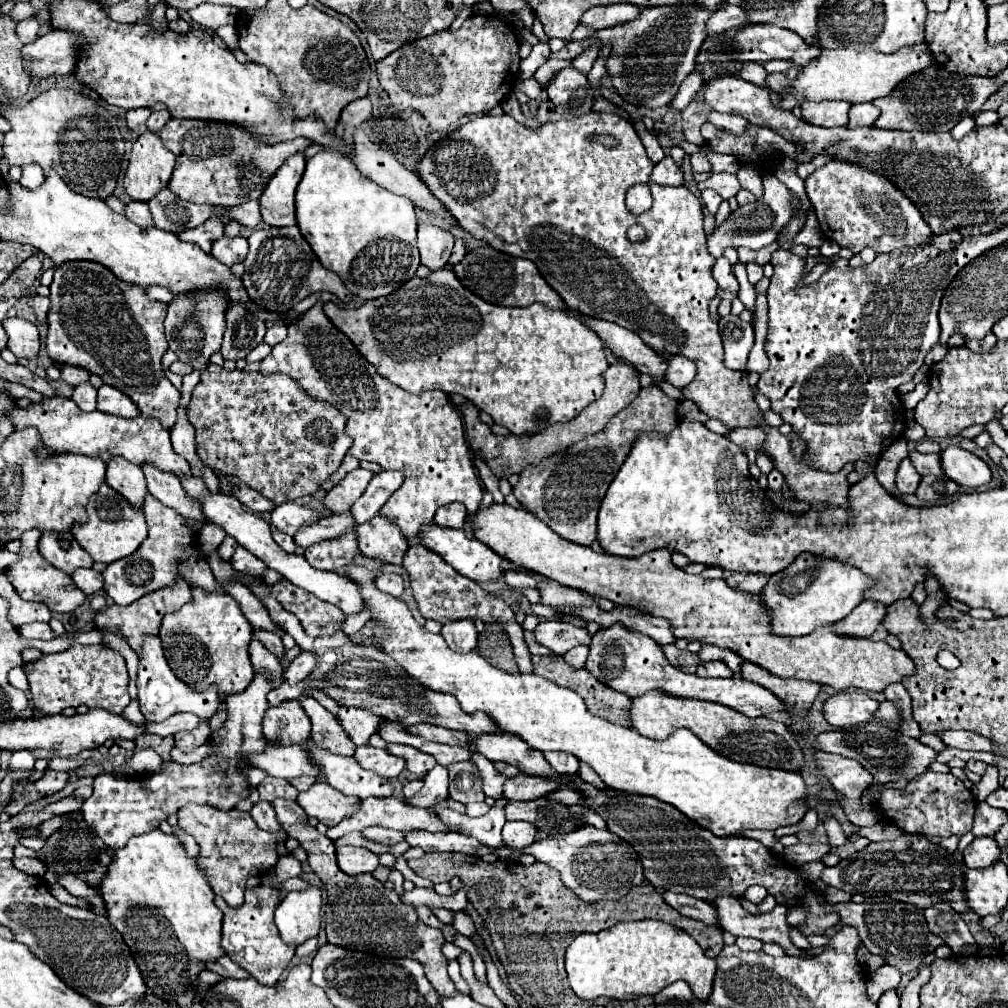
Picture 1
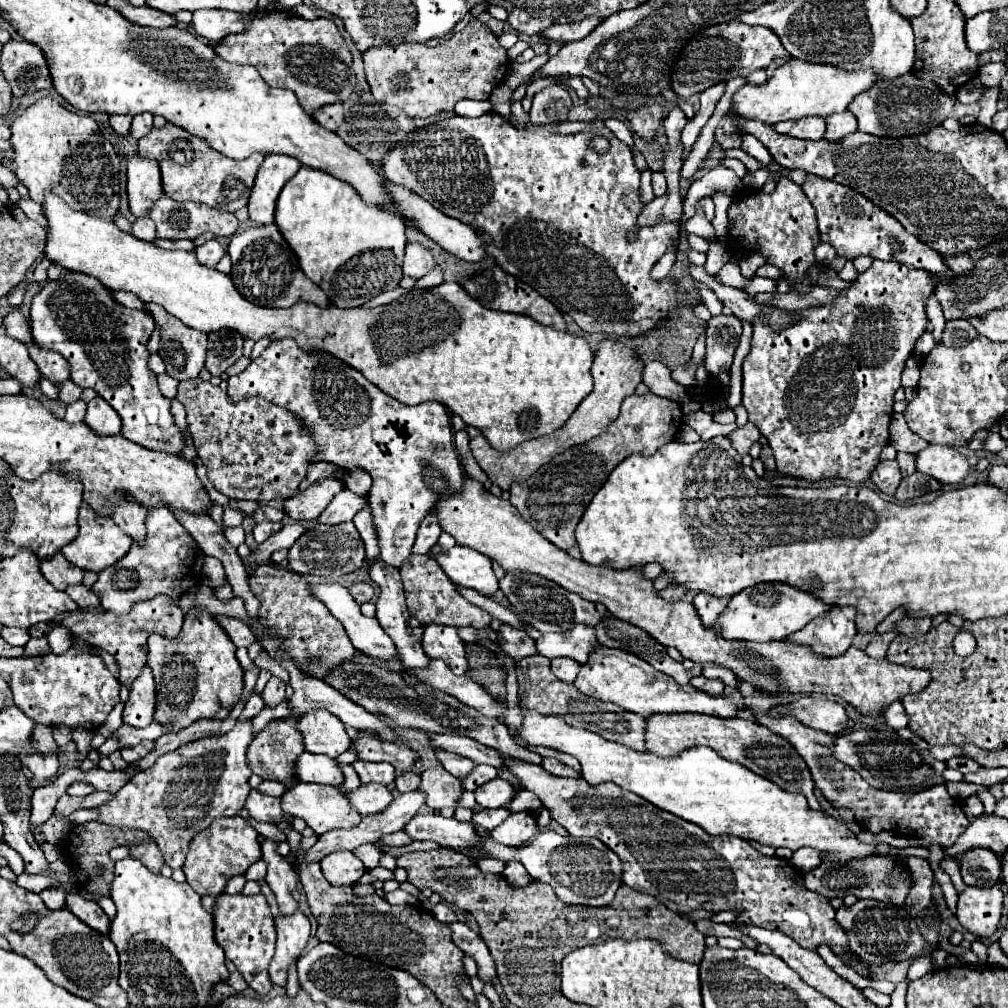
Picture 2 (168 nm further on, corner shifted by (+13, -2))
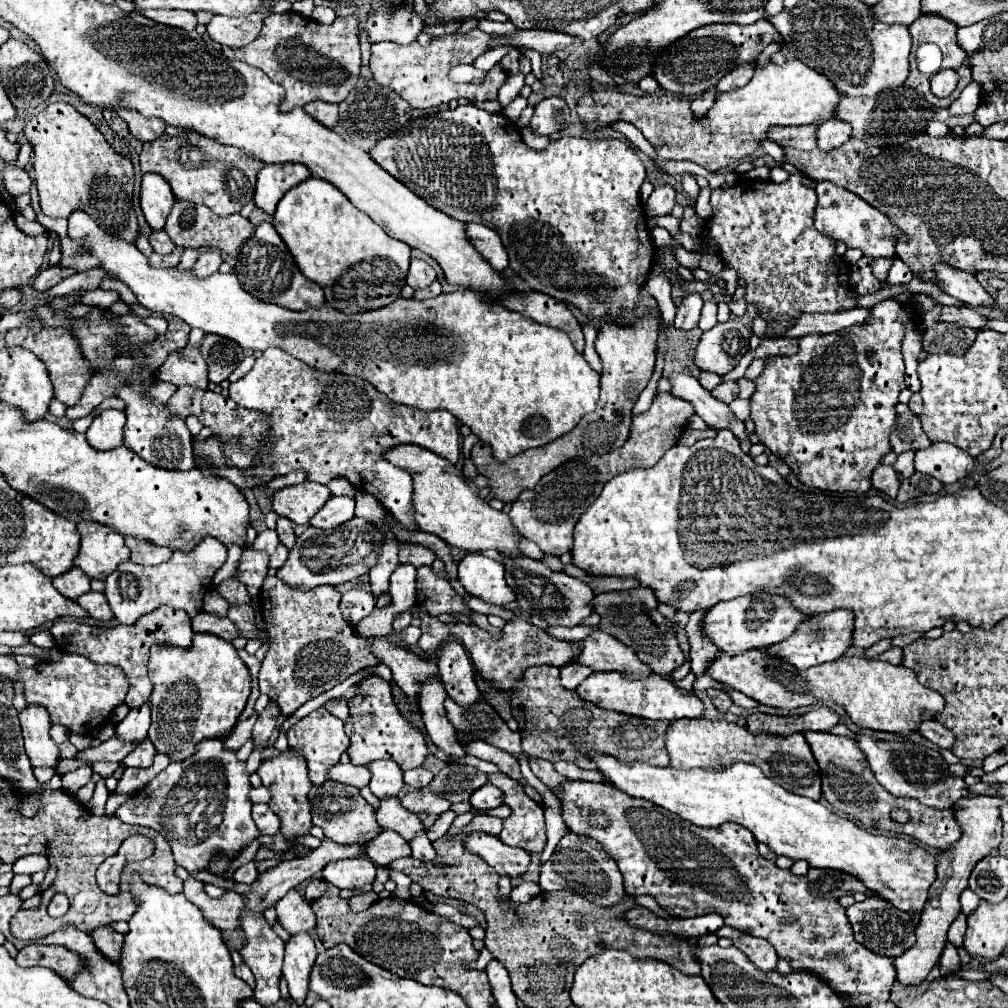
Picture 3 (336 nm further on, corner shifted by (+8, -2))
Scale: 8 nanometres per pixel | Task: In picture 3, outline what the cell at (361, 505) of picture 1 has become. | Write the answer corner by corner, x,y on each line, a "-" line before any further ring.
333,496
327,504
309,520
315,528
335,528
355,516
355,500
347,496

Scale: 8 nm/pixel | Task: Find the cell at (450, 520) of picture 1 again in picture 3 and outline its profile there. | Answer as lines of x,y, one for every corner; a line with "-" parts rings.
407,544
399,550
399,562
401,564
411,564
415,568
421,568
421,566
431,566
433,560
435,560
435,552
425,548
425,546
419,546
419,544

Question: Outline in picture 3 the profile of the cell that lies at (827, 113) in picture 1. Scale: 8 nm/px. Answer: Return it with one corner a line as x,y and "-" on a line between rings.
775,126
767,132
767,140
777,142
783,148
797,148
797,150
813,150
817,146
815,140
817,126

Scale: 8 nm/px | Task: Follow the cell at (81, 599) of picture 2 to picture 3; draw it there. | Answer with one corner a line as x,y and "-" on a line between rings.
87,592
87,594
83,594
77,602
79,602
81,608
85,608
85,610
89,612
89,616
95,618
95,620
111,620
111,618
113,618
113,610
111,610
105,594
101,594
101,592

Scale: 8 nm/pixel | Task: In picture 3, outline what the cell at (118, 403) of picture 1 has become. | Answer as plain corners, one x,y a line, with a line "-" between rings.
103,410
87,430
87,442
99,450
113,450
123,444
123,426
125,412
121,410

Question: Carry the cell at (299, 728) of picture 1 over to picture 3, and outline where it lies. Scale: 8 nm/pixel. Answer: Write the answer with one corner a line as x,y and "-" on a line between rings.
281,752
279,756
261,762
257,774
263,780
263,786
271,788
271,800
269,806
271,810
275,810
275,814
281,820
281,834
285,836
285,840
297,838
297,836
305,836
311,830
311,808
309,808
309,800
307,800
307,792
311,790
311,782
307,776
307,766
303,756
293,754
293,752

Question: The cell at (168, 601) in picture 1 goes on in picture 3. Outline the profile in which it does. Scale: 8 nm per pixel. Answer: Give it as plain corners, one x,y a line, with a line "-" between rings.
163,606
147,616
141,616
139,622
133,626
99,628
99,626
87,626
87,624
75,622
75,620
61,620
61,622
55,622
49,628
49,632
55,638
55,646
61,652
81,654
95,664
117,664
123,668
123,672
137,672
137,682
131,684
131,688
125,696
125,704
131,710
143,706
151,696
151,680
147,676
149,648
153,644
171,644
171,646
179,646
179,648
191,648
191,640
193,640
191,618
187,616
187,612
171,608
171,606

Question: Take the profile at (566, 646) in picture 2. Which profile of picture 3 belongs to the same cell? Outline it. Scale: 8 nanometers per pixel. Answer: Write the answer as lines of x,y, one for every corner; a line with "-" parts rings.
601,630
591,632
583,640
579,662
595,672
621,672
623,676
631,676
635,680
653,674
653,670
645,662
641,662
629,646
621,644

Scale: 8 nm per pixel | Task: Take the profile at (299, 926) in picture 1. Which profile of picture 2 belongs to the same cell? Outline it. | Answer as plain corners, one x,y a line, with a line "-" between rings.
296,910
294,914
278,914
274,918
276,924
276,954
270,962
270,978
274,984
284,986
288,976
288,966
300,952
306,948
310,938
310,920

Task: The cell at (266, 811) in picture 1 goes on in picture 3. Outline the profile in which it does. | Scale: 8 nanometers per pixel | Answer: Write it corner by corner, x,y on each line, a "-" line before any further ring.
297,890
287,892
287,896
283,896
277,904
277,920
279,924
291,934
299,934
299,932
313,932
315,924
315,914
311,912
309,902
305,902

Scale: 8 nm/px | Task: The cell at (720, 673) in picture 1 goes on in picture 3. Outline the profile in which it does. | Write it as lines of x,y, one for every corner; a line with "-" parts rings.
707,690
707,694
709,694
713,706
715,706
719,712
727,712
727,710
731,708
731,704
733,704
731,696
729,696
727,692
723,692
723,690

